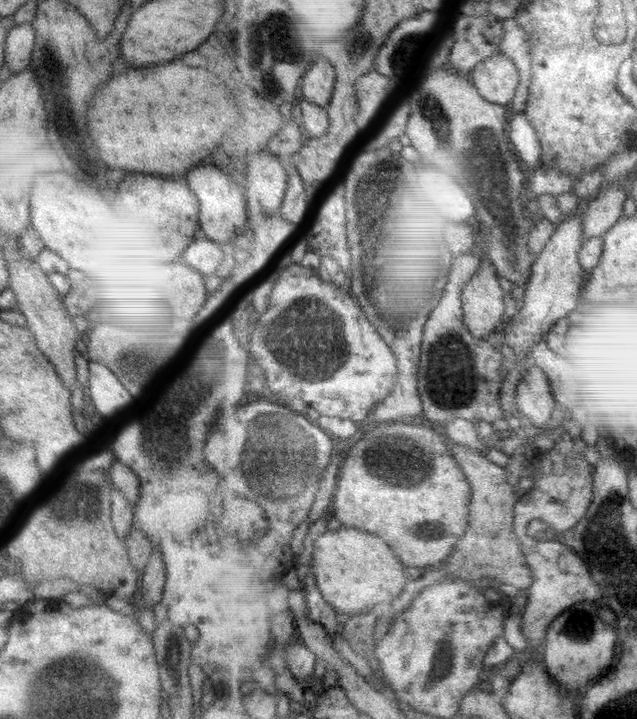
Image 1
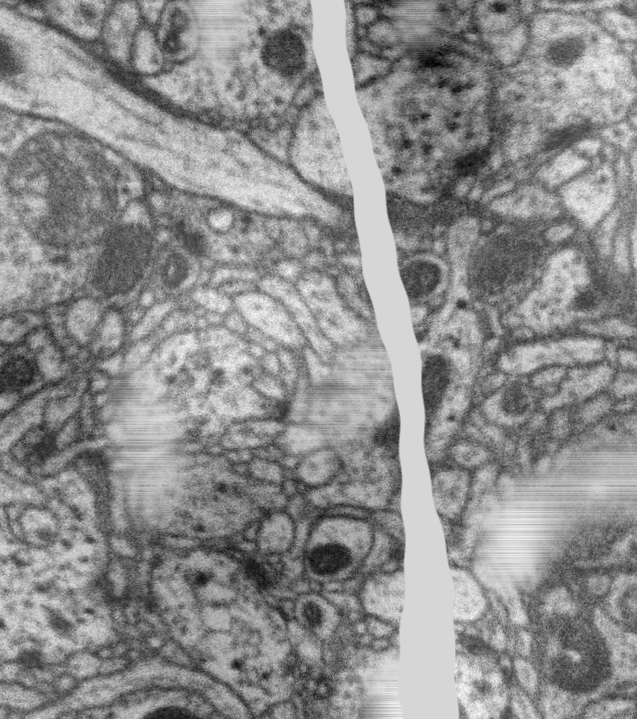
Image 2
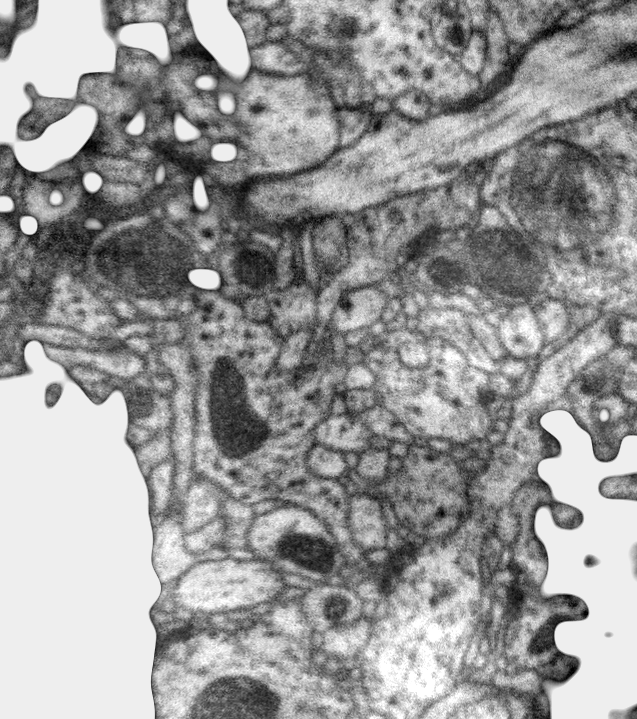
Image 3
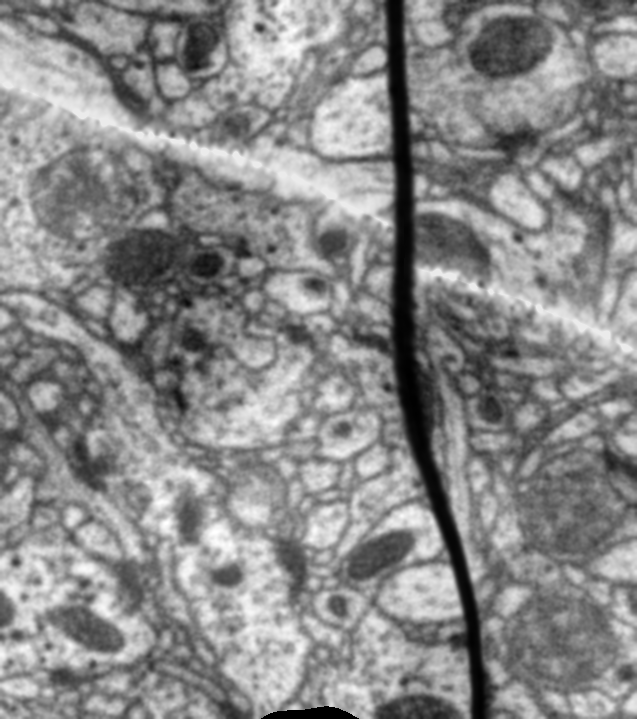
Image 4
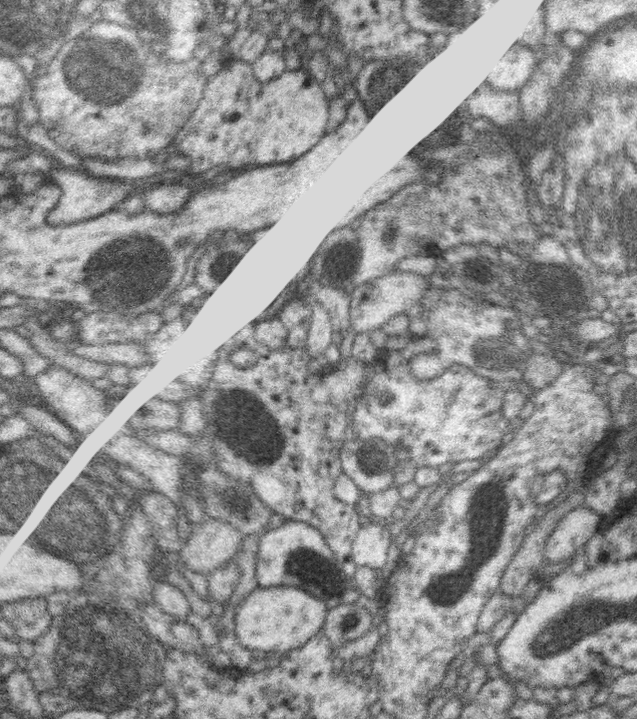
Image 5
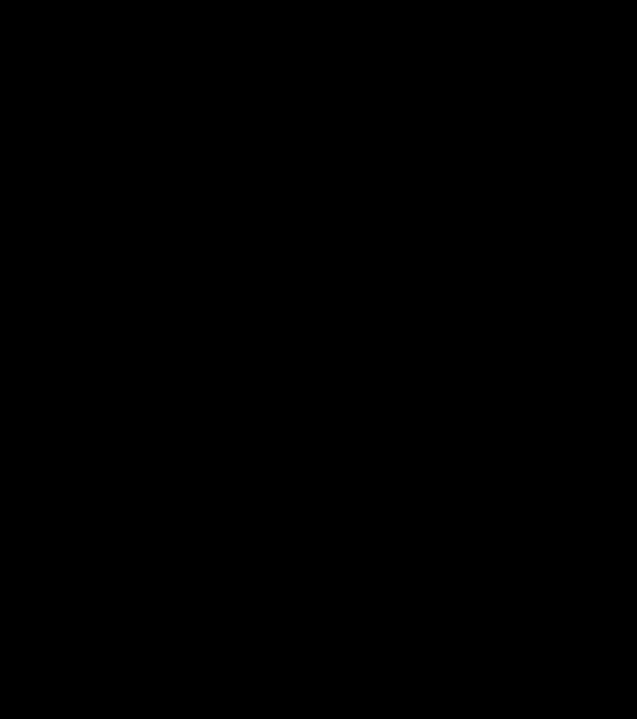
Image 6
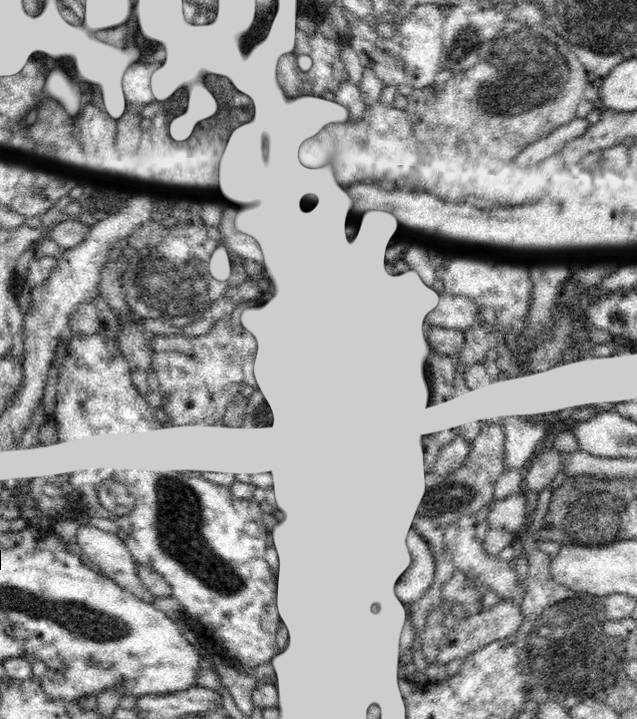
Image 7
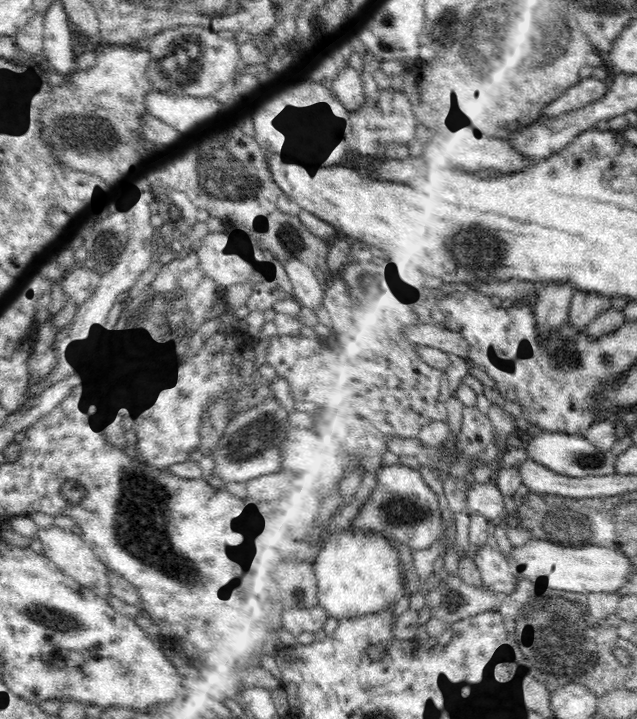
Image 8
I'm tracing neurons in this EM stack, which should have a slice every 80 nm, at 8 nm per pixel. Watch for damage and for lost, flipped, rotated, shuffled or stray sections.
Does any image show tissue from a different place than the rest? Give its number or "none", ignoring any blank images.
1

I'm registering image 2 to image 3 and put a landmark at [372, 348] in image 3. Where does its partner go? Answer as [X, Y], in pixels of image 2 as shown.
[245, 352]

